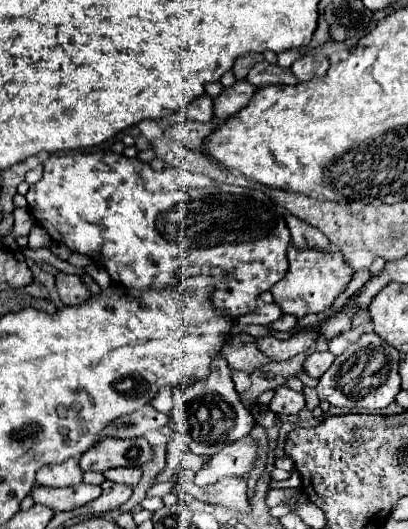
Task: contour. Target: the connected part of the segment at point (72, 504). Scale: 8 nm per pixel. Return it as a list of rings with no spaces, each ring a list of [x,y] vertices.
[[[77,484],[67,488],[49,488],[49,486],[33,486],[31,498],[37,504],[45,504],[55,512],[69,512],[75,508],[81,508],[83,504],[95,500],[101,494],[99,486],[91,484]]]

